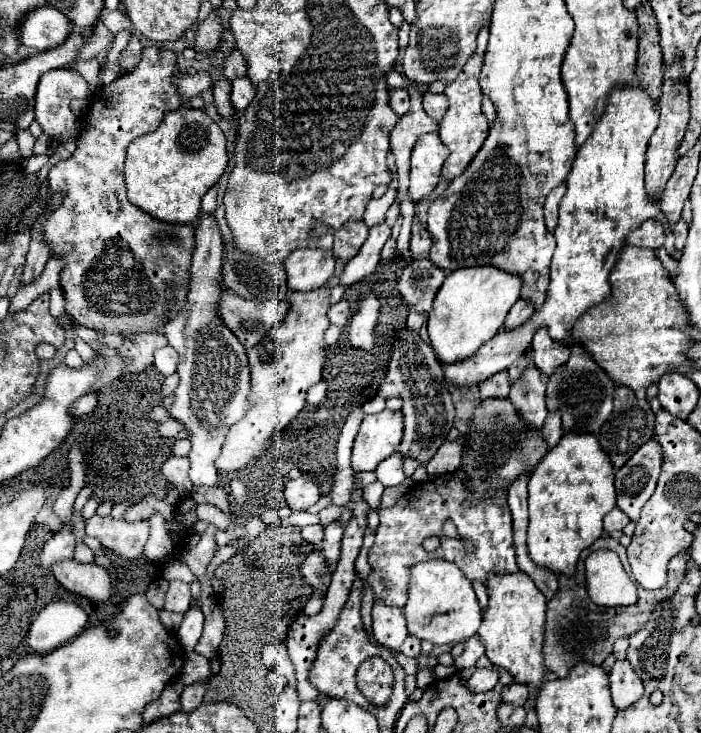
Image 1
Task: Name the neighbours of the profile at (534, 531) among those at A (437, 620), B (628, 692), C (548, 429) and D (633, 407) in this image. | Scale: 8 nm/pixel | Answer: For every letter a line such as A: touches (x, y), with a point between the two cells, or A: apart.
A: apart
B: apart
C: touches (558, 441)
D: touches (605, 452)

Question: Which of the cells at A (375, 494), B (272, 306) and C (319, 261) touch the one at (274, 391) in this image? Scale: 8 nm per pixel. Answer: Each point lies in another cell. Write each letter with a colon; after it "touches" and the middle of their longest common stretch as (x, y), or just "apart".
A: apart
B: touches (274, 325)
C: touches (307, 290)

